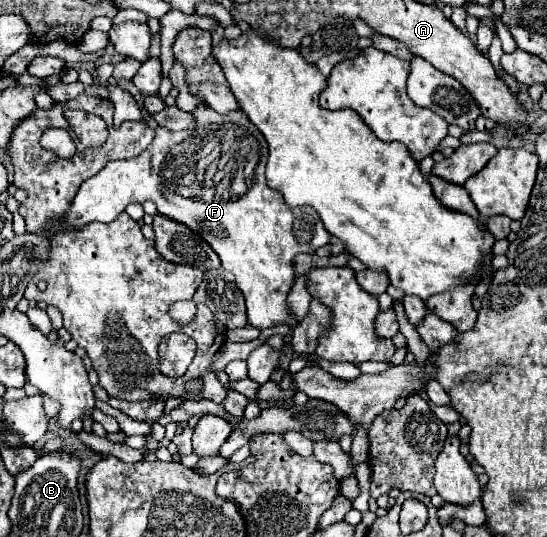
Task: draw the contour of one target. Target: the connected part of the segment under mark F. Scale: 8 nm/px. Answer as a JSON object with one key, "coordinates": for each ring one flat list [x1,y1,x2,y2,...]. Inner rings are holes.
{"coordinates":[[200,104,192,110,192,128,172,132,164,126,156,128,152,144,134,158,108,162,96,176,82,182,72,208,66,214,66,224,80,228,90,222,112,222,124,208,134,202,152,200,162,216,178,220,180,224,200,232,200,236,218,254,222,266,236,276,236,286,242,290,248,308,248,324,256,328,270,328,274,324,296,326,286,306,286,296,294,280,292,258,300,252,314,254,316,248,326,246,330,234,326,232,320,216,312,208,290,208,282,194,266,186,264,166,268,158,268,144,260,130,240,110,218,114,216,110]]}

